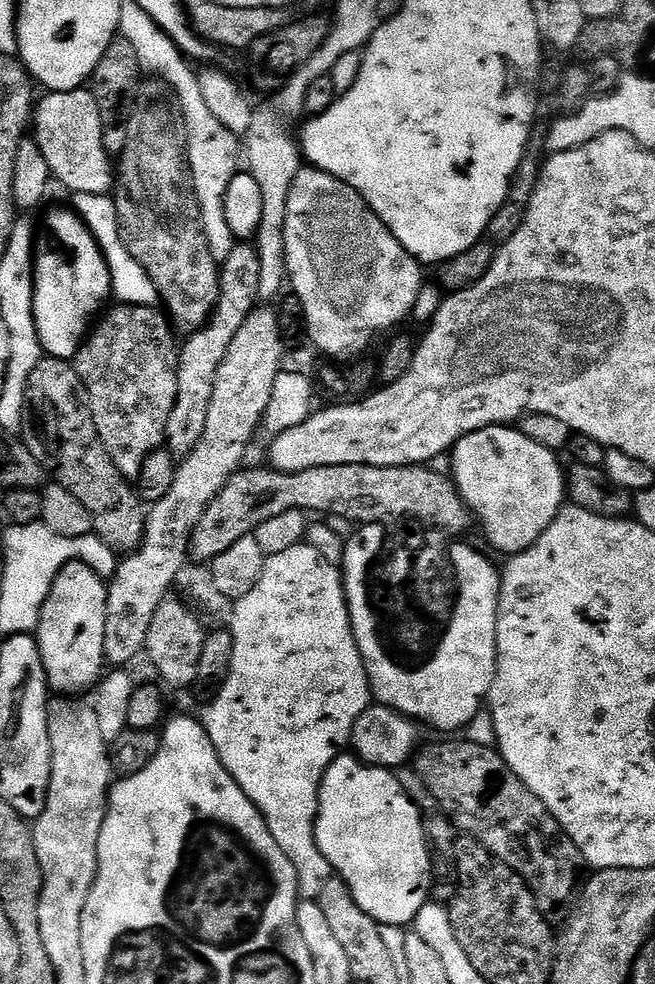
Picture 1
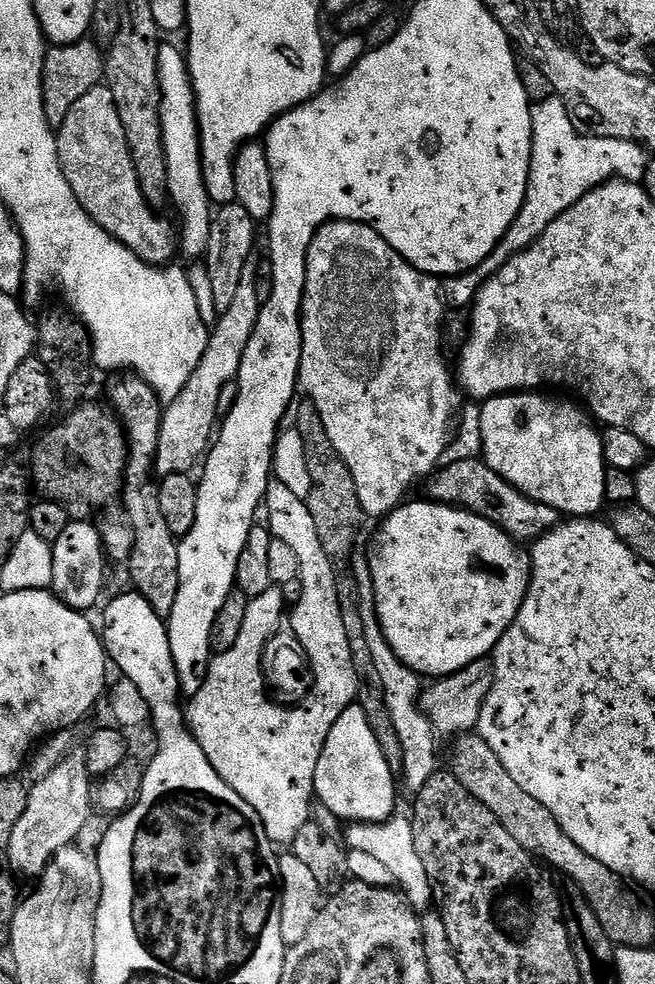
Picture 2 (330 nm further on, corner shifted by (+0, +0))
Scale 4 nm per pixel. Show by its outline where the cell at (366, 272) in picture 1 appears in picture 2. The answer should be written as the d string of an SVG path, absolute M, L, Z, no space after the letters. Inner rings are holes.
M331 220L320 227L310 242L308 261L306 262L306 290L304 291L304 310L300 313L302 326L302 358L300 359L299 387L307 399L318 406L318 414L322 418L322 426L326 426L326 434L330 434L330 442L334 442L334 450L346 462L354 478L354 490L358 490L358 502L362 506L365 517L383 518L395 508L400 507L404 496L411 490L412 484L420 479L431 477L437 471L442 454L454 435L454 425L462 415L461 389L457 381L448 373L448 364L444 361L446 349L442 343L442 329L446 315L446 301L442 295L442 284L435 276L419 272L406 258L402 258L374 231L369 224L359 224L353 220Z

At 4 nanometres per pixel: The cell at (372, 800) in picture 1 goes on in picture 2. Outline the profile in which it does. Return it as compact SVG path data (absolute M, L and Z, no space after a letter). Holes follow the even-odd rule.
M357 703L342 710L322 746L318 770L314 770L315 799L319 803L321 800L325 810L343 822L382 824L397 811L396 780L382 754L382 746L378 746L378 738L374 738L374 730L370 730L366 710Z

